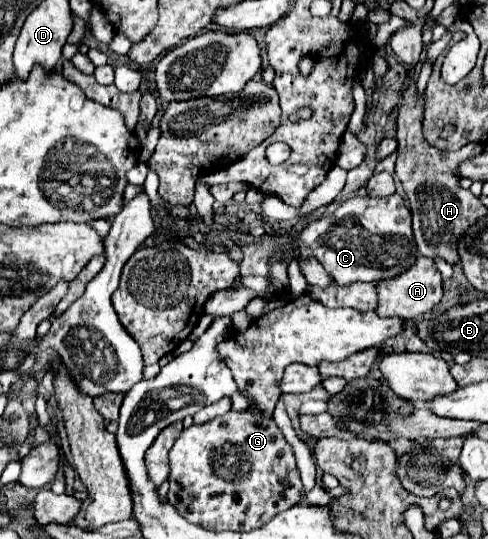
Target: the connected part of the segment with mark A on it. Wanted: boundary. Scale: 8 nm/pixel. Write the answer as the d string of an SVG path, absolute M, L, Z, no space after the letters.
M421 256L407 272L403 272L403 276L395 278L395 280L383 280L377 284L377 292L379 292L379 316L401 316L401 318L417 318L423 316L425 312L431 312L441 296L443 296L443 280L441 280L441 272L437 270L433 260L427 260L425 256Z

